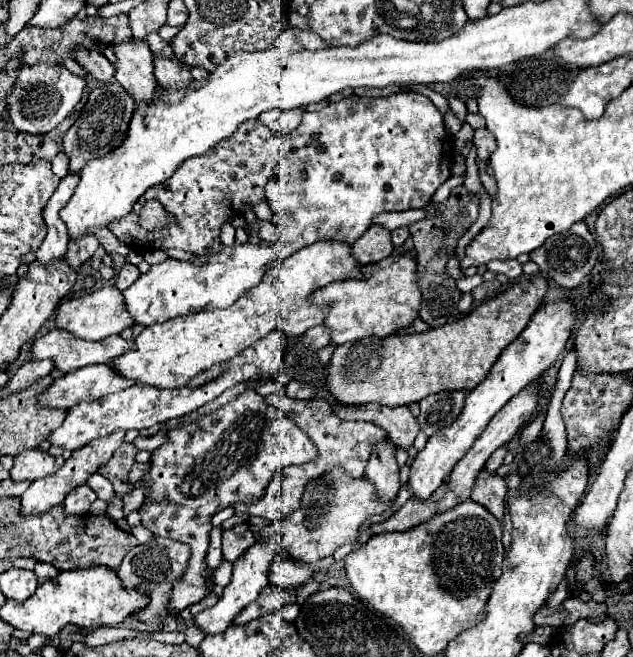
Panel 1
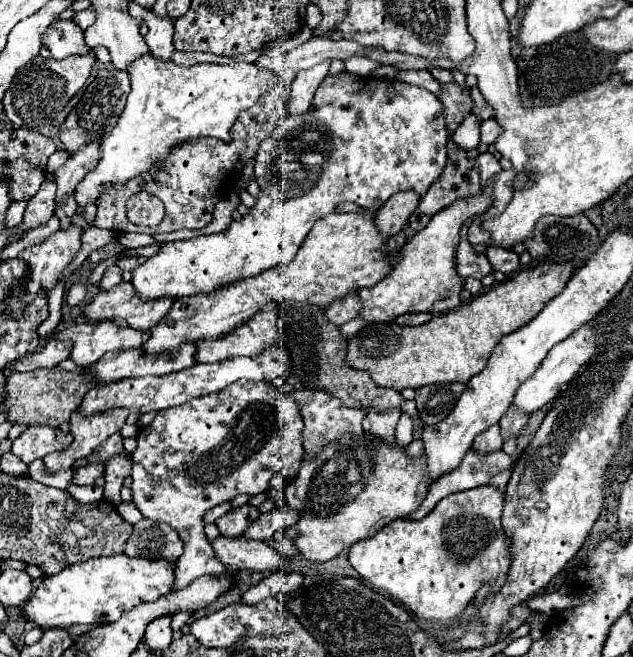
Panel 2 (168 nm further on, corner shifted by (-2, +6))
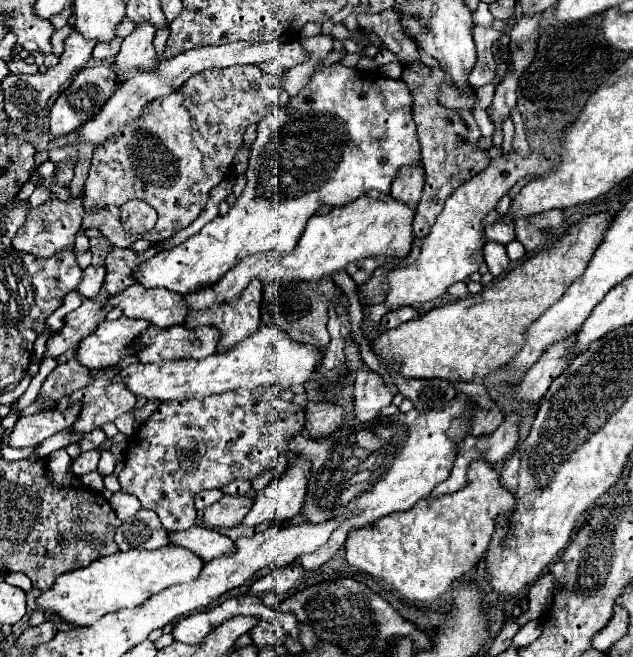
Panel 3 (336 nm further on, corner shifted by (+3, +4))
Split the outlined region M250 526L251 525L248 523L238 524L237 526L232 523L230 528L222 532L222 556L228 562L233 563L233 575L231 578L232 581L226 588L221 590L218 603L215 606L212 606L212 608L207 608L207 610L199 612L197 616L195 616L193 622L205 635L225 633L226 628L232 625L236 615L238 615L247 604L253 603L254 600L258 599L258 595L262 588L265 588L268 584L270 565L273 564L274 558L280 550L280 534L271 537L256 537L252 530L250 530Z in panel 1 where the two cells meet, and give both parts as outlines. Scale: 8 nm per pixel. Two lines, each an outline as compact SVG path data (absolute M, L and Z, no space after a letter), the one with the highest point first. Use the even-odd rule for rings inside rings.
M232 523L230 528L222 532L222 556L225 560L235 562L256 542L256 536L250 526L248 523L237 526Z
M280 534L271 537L256 537L256 542L247 548L246 552L233 562L233 575L231 582L220 592L218 603L212 608L207 608L199 612L193 621L202 632L206 634L225 633L226 628L232 625L234 618L247 604L253 603L258 599L262 588L268 584L268 573L270 565L273 564L274 558L279 547Z

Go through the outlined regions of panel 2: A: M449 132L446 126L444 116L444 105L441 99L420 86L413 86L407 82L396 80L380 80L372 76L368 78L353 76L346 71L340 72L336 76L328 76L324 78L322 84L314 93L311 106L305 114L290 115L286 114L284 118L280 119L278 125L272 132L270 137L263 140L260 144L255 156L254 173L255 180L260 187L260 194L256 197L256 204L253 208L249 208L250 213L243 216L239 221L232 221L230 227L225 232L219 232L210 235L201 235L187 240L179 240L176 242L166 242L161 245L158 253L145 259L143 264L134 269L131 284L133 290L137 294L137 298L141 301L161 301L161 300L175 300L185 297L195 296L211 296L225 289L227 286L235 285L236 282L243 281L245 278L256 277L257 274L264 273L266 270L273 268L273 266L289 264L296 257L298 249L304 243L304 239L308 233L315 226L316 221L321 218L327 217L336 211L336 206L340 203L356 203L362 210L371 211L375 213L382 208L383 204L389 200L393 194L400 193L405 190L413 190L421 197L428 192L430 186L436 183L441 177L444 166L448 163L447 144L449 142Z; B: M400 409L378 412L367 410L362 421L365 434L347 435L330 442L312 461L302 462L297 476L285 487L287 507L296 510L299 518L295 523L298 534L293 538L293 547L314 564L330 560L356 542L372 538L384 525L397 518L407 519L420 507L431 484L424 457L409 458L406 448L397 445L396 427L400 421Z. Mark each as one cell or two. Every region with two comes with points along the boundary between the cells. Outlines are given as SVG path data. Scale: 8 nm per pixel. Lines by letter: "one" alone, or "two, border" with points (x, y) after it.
A: one
B: two, border (365, 433), (367, 432), (374, 436), (390, 448), (393, 448), (396, 444)

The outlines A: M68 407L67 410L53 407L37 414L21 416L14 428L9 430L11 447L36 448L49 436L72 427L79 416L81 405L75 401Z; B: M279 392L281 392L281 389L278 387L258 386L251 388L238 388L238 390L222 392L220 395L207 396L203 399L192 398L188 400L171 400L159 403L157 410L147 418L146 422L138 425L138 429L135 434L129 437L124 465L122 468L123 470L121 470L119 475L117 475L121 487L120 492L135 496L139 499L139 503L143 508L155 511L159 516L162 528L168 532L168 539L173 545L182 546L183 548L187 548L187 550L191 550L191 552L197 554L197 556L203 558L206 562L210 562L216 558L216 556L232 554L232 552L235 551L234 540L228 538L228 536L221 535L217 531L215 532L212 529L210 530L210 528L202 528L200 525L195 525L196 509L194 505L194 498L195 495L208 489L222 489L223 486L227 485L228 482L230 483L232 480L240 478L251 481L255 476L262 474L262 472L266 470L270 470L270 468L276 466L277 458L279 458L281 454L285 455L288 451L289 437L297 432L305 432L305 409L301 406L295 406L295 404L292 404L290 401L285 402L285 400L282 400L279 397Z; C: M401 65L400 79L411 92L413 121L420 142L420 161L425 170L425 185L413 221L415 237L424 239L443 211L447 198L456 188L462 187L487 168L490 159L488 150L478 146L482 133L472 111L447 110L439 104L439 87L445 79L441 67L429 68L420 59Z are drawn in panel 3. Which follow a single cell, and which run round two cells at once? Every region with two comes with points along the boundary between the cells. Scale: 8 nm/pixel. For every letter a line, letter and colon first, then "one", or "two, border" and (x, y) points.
A: one
B: two, border (194, 525), (192, 524), (189, 527), (168, 533)
C: one

